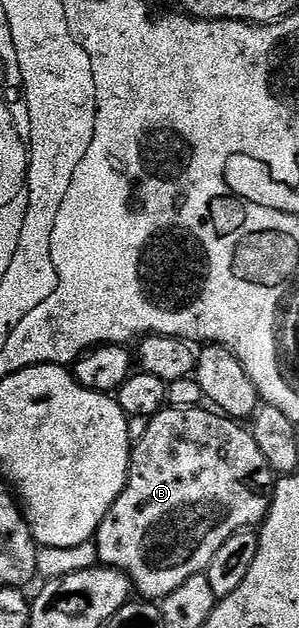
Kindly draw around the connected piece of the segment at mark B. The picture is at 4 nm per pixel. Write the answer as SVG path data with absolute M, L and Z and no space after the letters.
M164 406L157 415L150 417L145 434L134 441L125 490L121 490L117 502L113 502L109 514L105 514L101 526L95 531L93 543L98 563L102 567L115 568L117 571L126 574L131 579L132 589L138 595L140 592L143 595L140 597L144 601L161 602L169 594L173 594L173 590L177 590L177 586L181 586L181 582L186 582L194 576L204 575L209 562L213 562L213 554L217 554L217 550L221 550L221 546L225 546L225 542L231 535L235 532L245 532L262 525L263 521L267 518L267 512L271 508L271 493L276 479L276 473L271 471L269 462L265 462L265 454L261 454L261 449L257 447L257 442L242 423L236 422L220 414L218 411L208 410L203 406L198 408L172 408Z

